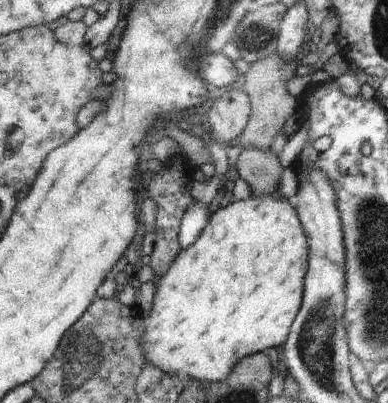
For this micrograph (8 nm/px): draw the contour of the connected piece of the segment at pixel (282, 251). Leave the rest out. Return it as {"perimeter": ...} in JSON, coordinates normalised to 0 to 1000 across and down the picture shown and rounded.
{"perimeter":[[[716,489],[647,491],[644,496],[606,499],[582,514],[559,514],[539,563],[523,576],[521,591],[487,618],[472,618],[441,667],[410,695],[405,737],[384,787],[376,787],[376,824],[366,836],[366,864],[389,903],[402,903],[423,923],[456,928],[479,943],[518,943],[521,948],[580,945],[606,921],[606,913],[631,891],[673,876],[698,861],[724,861],[747,839],[753,811],[768,789],[786,749],[789,687],[799,670],[799,588],[789,558],[778,551],[771,521],[740,494]]]}

